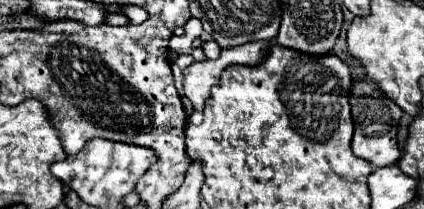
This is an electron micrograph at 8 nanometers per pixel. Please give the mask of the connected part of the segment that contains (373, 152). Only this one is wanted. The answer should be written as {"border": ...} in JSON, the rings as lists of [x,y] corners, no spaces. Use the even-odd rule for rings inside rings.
{"border":[[[354,79],[354,85],[350,87],[350,107],[352,107],[352,121],[354,121],[354,139],[352,139],[352,151],[356,157],[366,159],[372,167],[386,167],[394,165],[400,159],[398,149],[398,123],[402,119],[402,109],[384,97],[382,89],[378,89],[374,83],[368,83],[364,79]]]}

